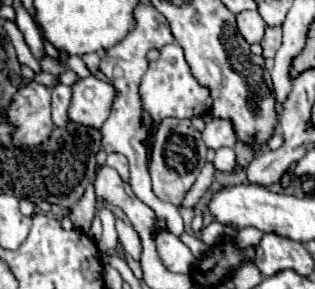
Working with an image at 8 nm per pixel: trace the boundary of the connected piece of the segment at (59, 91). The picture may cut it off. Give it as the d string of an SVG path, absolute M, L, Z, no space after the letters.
M57 85L51 93L51 115L53 115L53 123L57 127L63 127L67 123L69 101L71 101L71 87L69 85Z

